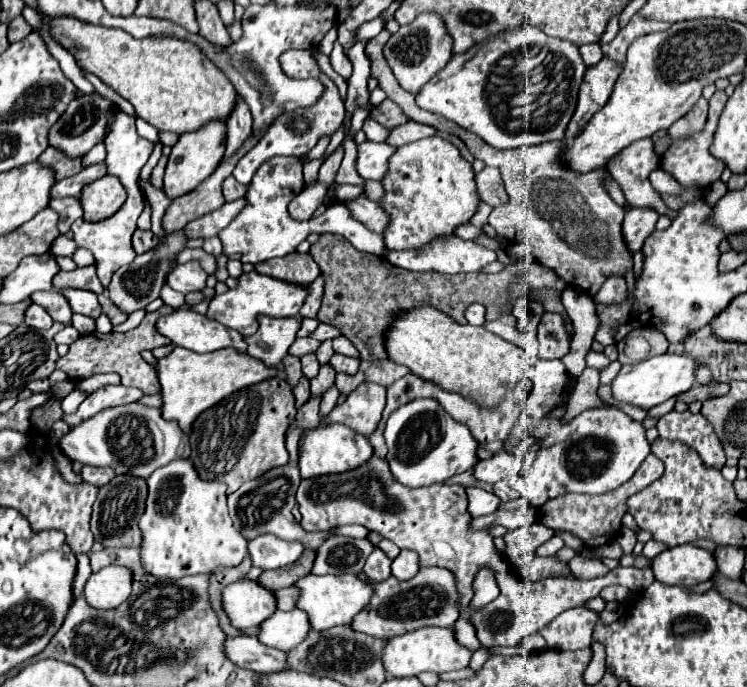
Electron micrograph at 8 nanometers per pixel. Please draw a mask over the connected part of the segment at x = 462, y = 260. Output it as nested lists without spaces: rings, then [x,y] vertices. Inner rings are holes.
[[[452,235],[448,239],[438,239],[436,243],[432,241],[430,245],[426,245],[420,253],[416,251],[388,251],[386,259],[396,265],[396,267],[402,267],[402,269],[408,269],[408,271],[436,271],[436,273],[470,273],[470,271],[480,271],[484,265],[496,261],[496,253],[478,245],[478,243],[472,243],[472,241],[462,241],[460,237]]]

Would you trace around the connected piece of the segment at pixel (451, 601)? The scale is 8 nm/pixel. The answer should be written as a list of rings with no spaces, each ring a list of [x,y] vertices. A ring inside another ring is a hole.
[[[426,567],[420,569],[412,579],[398,581],[396,577],[388,577],[386,581],[372,581],[366,577],[366,573],[360,573],[360,579],[366,583],[372,583],[372,599],[364,611],[360,611],[350,627],[352,631],[360,631],[378,639],[390,639],[408,631],[414,631],[418,627],[452,627],[452,623],[458,619],[458,591],[456,591],[456,579],[450,571],[440,567]]]

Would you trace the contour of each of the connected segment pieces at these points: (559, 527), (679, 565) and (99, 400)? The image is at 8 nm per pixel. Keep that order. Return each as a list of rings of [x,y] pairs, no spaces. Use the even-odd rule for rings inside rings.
[[[648,455],[642,461],[642,465],[638,467],[638,471],[634,473],[634,477],[630,481],[626,481],[622,487],[618,487],[616,491],[610,491],[604,495],[566,493],[562,497],[550,499],[548,503],[544,503],[544,507],[540,507],[540,523],[550,527],[556,533],[568,531],[568,533],[576,535],[590,549],[606,545],[610,541],[616,541],[620,537],[620,531],[622,531],[622,517],[626,515],[626,509],[628,509],[626,507],[628,497],[638,493],[640,489],[648,487],[650,483],[654,483],[662,473],[664,473],[664,463],[660,459],[656,459],[654,455]]]
[[[678,545],[652,559],[652,571],[660,583],[692,587],[712,579],[718,567],[710,551],[694,545]]]
[[[108,385],[102,387],[98,391],[94,391],[80,407],[76,413],[72,415],[62,415],[62,419],[70,425],[76,427],[78,423],[82,423],[84,419],[90,419],[92,415],[100,413],[102,409],[108,407],[116,407],[116,405],[128,405],[132,401],[140,401],[142,399],[142,391],[136,387],[124,387],[124,385]]]

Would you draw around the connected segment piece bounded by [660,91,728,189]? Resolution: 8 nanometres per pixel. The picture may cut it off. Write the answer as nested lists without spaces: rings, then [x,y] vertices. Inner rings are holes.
[[[716,91],[710,99],[710,109],[708,109],[708,119],[702,131],[698,131],[696,135],[690,135],[686,139],[678,139],[672,143],[672,147],[664,153],[662,161],[660,161],[660,169],[664,169],[666,173],[670,173],[678,183],[682,183],[684,187],[692,187],[698,185],[702,189],[706,189],[708,185],[712,185],[716,179],[720,179],[720,173],[724,171],[724,163],[720,159],[714,159],[708,151],[708,147],[712,145],[712,137],[714,137],[714,129],[718,125],[718,117],[726,105],[726,93],[724,91]]]

